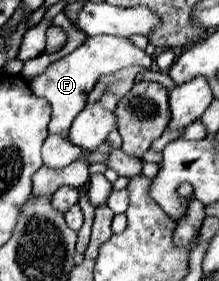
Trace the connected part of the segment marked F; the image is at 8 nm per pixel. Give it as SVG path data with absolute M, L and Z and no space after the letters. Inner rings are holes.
M111 35L89 37L71 55L55 61L55 63L51 63L49 69L43 75L39 75L37 79L33 79L29 83L31 89L33 89L33 93L39 95L39 97L45 97L49 101L49 105L53 107L51 123L49 123L49 133L59 133L59 135L67 137L67 131L69 131L73 119L85 107L85 99L91 93L91 89L95 87L97 79L101 75L115 73L115 71L131 67L131 65L141 65L141 67L149 69L151 57L145 51L141 51L139 47L135 47L129 39L111 37Z

